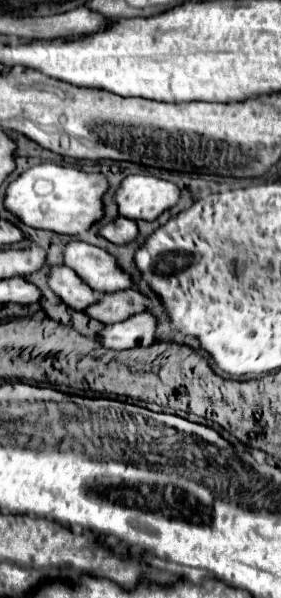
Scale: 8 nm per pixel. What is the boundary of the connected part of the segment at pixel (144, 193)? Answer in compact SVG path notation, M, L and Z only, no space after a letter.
M130 175L122 181L114 199L122 217L154 221L178 203L180 189L152 175Z

